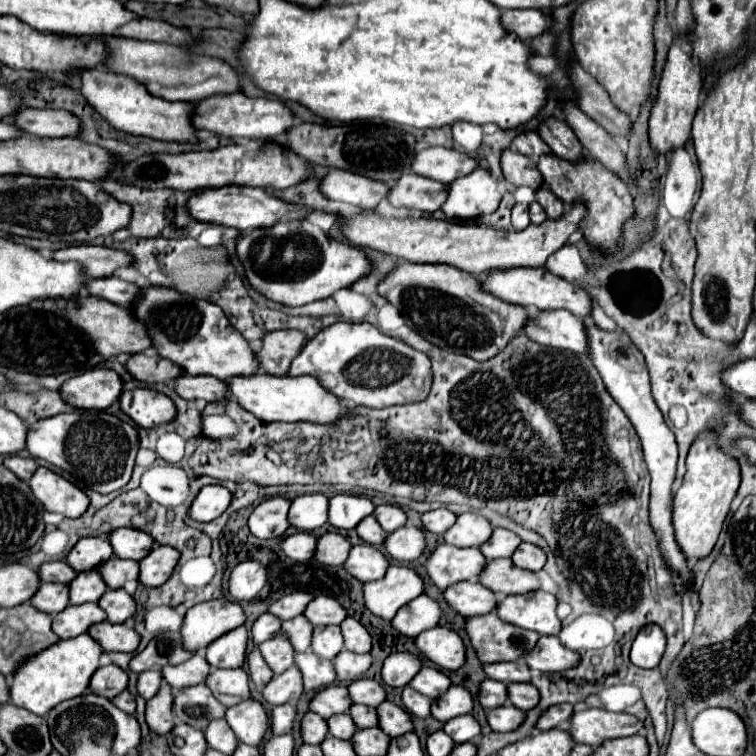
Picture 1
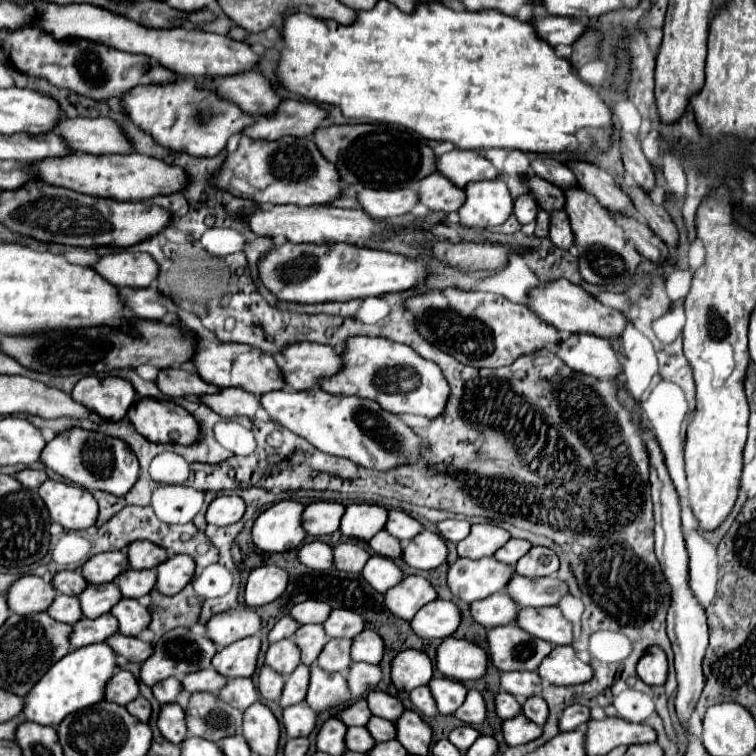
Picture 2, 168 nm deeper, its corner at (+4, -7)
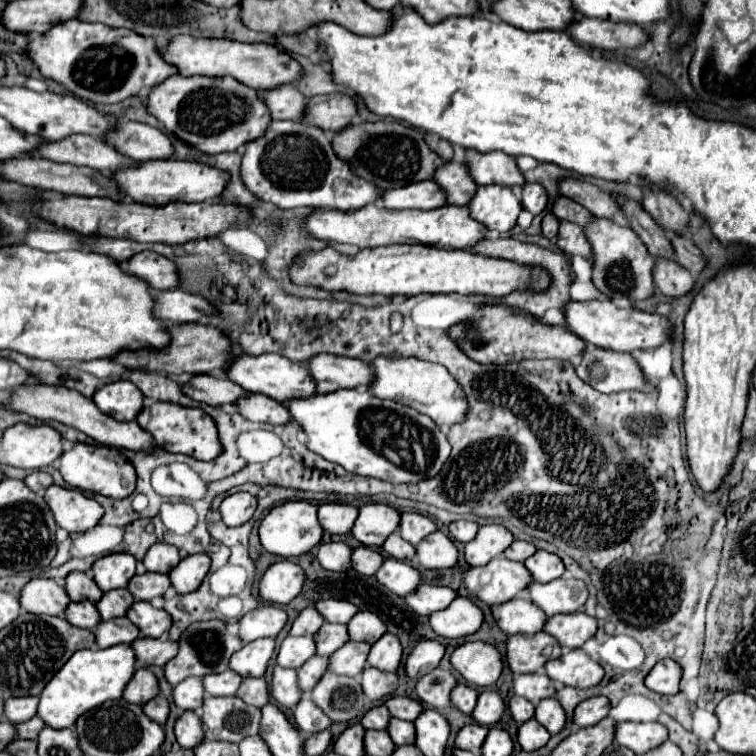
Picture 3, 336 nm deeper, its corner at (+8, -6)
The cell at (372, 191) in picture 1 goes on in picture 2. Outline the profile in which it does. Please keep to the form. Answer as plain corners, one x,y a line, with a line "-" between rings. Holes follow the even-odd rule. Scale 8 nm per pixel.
362,189
358,191
356,199
372,219
388,219
404,215
418,203
418,195
410,189
396,189
396,191

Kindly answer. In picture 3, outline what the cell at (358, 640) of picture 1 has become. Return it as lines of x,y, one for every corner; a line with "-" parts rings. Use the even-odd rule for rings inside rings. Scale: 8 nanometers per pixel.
384,634
378,642
372,644
368,662
382,672
398,672
398,668
404,664
404,648
400,638
394,634

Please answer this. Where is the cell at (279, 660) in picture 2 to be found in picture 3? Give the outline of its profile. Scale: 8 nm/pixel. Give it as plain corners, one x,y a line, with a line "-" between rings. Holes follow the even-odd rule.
288,636
278,652
278,664
282,668
300,668
316,654
314,636

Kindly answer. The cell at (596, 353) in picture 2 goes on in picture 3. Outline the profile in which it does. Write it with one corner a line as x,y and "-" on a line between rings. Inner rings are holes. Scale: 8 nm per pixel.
586,348
582,362
576,366
576,374
604,394
646,388
646,378
640,364
630,354
614,350

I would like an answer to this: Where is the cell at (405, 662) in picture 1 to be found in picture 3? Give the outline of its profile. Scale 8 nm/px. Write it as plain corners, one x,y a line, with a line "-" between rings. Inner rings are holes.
426,640
426,642
416,644
414,650
408,654
408,658
404,662
406,674
410,678
416,678
416,680
422,678
424,674
428,674
430,670
434,670
440,664
444,654
446,654
446,644
444,642

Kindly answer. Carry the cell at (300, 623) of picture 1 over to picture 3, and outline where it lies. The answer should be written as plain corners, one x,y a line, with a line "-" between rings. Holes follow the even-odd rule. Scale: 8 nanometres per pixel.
326,624
320,628
314,640
318,646
318,656
330,656
334,654
334,650
342,648
350,640
350,636
346,624

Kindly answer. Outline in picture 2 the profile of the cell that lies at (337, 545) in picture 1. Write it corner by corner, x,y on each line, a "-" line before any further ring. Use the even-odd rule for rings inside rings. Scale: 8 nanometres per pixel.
342,543
332,551
334,551
334,569
344,573
360,573
370,557
370,553
366,553
354,543

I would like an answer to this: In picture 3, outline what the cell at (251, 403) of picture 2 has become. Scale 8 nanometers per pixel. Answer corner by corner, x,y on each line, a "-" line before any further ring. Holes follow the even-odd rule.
252,394
250,398
240,398
238,402
240,414
252,422
268,422
268,424
290,424
290,412
286,404
280,404
268,396

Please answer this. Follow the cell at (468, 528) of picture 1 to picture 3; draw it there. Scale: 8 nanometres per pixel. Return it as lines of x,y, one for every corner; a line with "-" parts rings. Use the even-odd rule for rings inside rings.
502,524
482,526
472,542
466,544
464,556
470,566
486,566
492,558
500,556
510,544
514,536

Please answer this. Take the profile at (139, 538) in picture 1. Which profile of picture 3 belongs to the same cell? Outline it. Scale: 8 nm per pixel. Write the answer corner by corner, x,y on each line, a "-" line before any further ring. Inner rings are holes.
156,544
150,548
150,552
144,558
144,566
148,572
158,572
158,574
168,574
178,562
182,560
182,556
178,554
176,546
170,544

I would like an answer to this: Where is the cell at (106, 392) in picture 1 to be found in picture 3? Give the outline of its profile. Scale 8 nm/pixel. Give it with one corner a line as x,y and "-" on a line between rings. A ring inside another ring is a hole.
126,380
106,384
92,396
94,404
108,416
116,420
136,420
144,406
144,394

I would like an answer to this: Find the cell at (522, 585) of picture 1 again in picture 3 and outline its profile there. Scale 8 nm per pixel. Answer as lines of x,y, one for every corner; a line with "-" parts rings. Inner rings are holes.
558,578
548,584
532,582
528,586
530,600
540,606
548,616
578,612
588,600
588,588
576,578

